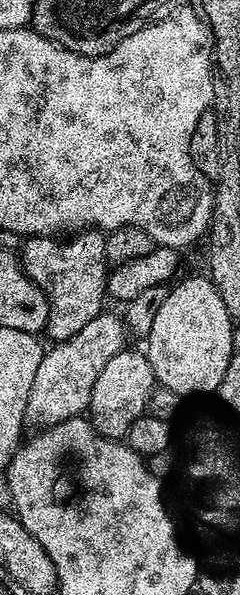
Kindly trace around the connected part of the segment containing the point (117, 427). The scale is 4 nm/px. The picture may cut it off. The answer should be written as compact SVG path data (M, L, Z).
M125 349L110 357L110 361L102 365L102 373L98 373L98 381L94 381L94 393L90 393L86 415L93 430L105 439L123 440L130 425L134 425L134 421L138 421L138 417L149 410L148 398L157 387L154 369L143 350Z

